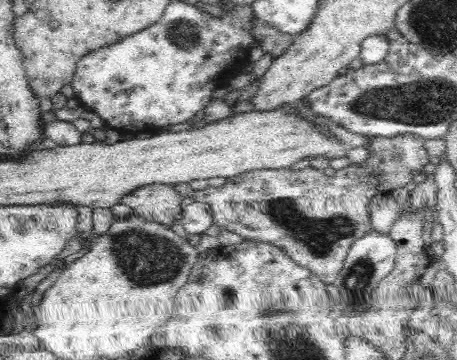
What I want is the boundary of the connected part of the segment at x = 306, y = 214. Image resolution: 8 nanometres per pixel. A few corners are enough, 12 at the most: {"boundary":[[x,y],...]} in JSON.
{"boundary":[[421,136],[370,137],[328,177],[260,168],[184,197],[216,226],[336,281],[370,198],[432,161]]}

